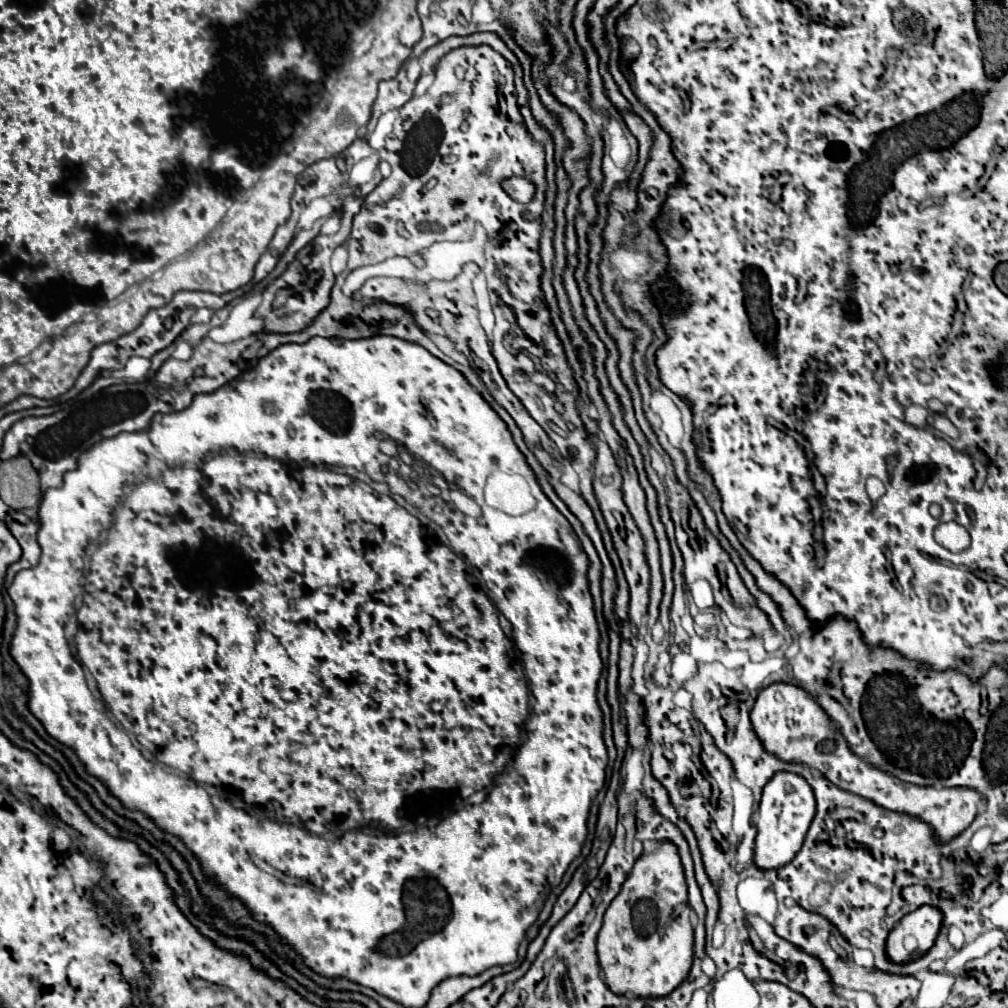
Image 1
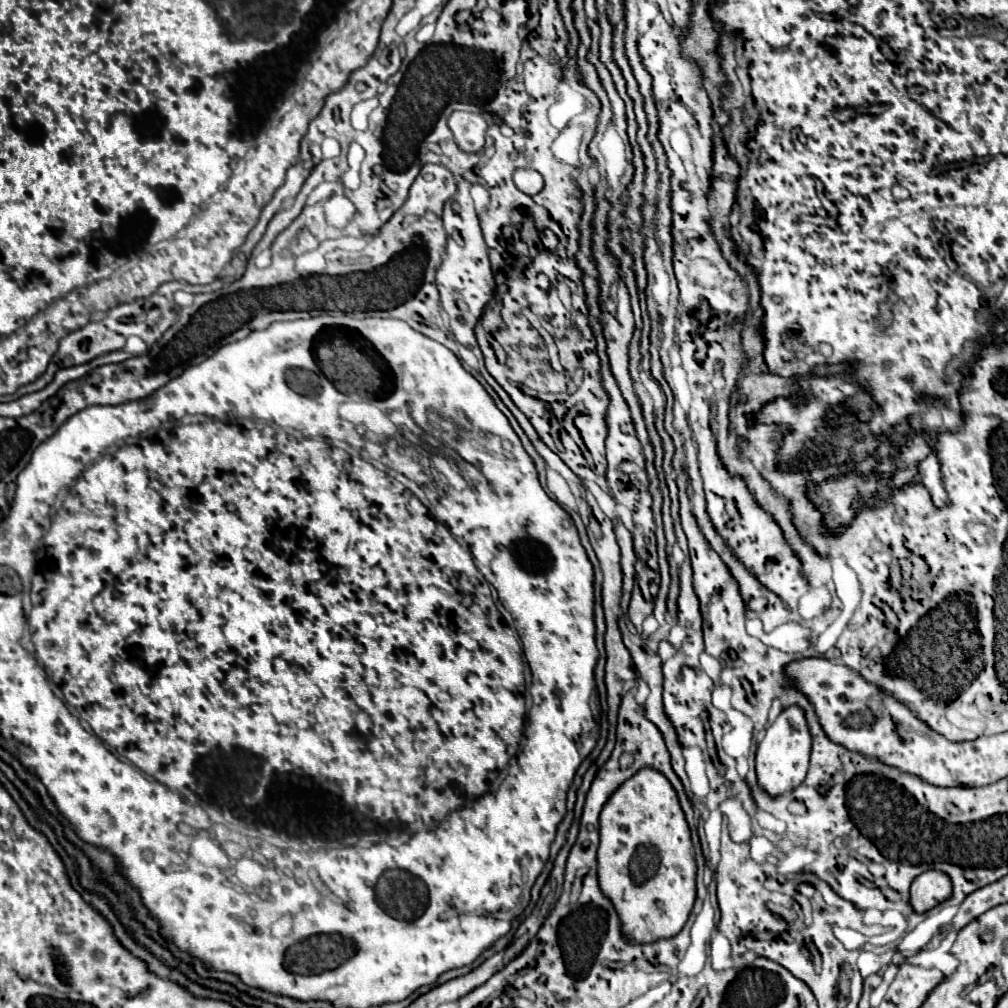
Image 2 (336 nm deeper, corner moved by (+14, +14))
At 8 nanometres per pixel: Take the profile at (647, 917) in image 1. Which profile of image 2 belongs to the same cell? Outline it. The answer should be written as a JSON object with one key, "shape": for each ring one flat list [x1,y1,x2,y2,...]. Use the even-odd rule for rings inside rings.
{"shape":[[651,768,639,770,612,794,599,816,598,884,602,894,614,904,620,932,632,944,650,944,676,936,694,906,696,862,690,854,690,830,678,796,664,774]]}

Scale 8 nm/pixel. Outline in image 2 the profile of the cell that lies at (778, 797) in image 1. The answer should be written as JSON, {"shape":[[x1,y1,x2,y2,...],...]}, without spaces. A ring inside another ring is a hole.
{"shape":[[796,706,782,710,776,722,766,728,766,736,760,742,760,748,756,752,756,776,758,776,760,788,766,794,776,798,792,792,804,782,808,772,808,762,810,762,810,742,812,738,804,722,804,712,796,710]]}

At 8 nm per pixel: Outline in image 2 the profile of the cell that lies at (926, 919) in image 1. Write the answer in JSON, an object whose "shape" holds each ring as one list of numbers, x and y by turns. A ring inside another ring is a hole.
{"shape":[[928,870,912,882,912,886,910,886,910,906,914,908,914,912,924,914,930,908,934,908,936,904,950,898,950,894,952,894,950,878,942,872]]}

